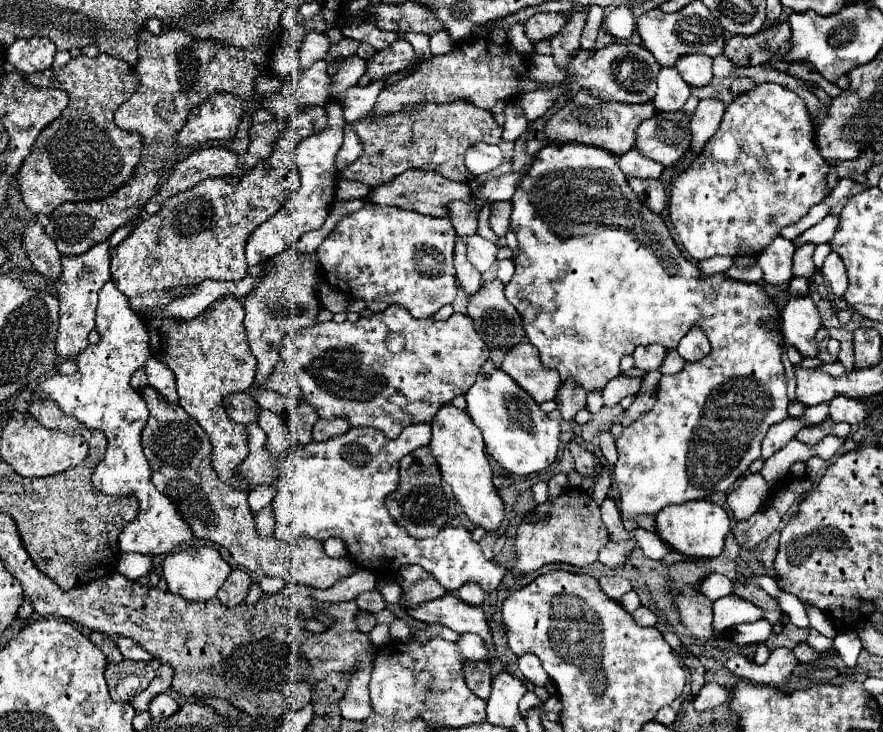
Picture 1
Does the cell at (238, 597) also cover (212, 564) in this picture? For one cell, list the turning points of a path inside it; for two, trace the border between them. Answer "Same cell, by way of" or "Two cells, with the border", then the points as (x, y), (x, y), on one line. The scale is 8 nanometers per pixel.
Two cells, with the border (217, 598), (217, 594), (220, 590), (220, 587), (222, 587), (224, 581), (226, 581), (226, 579), (228, 578), (228, 575), (230, 575), (232, 569)

